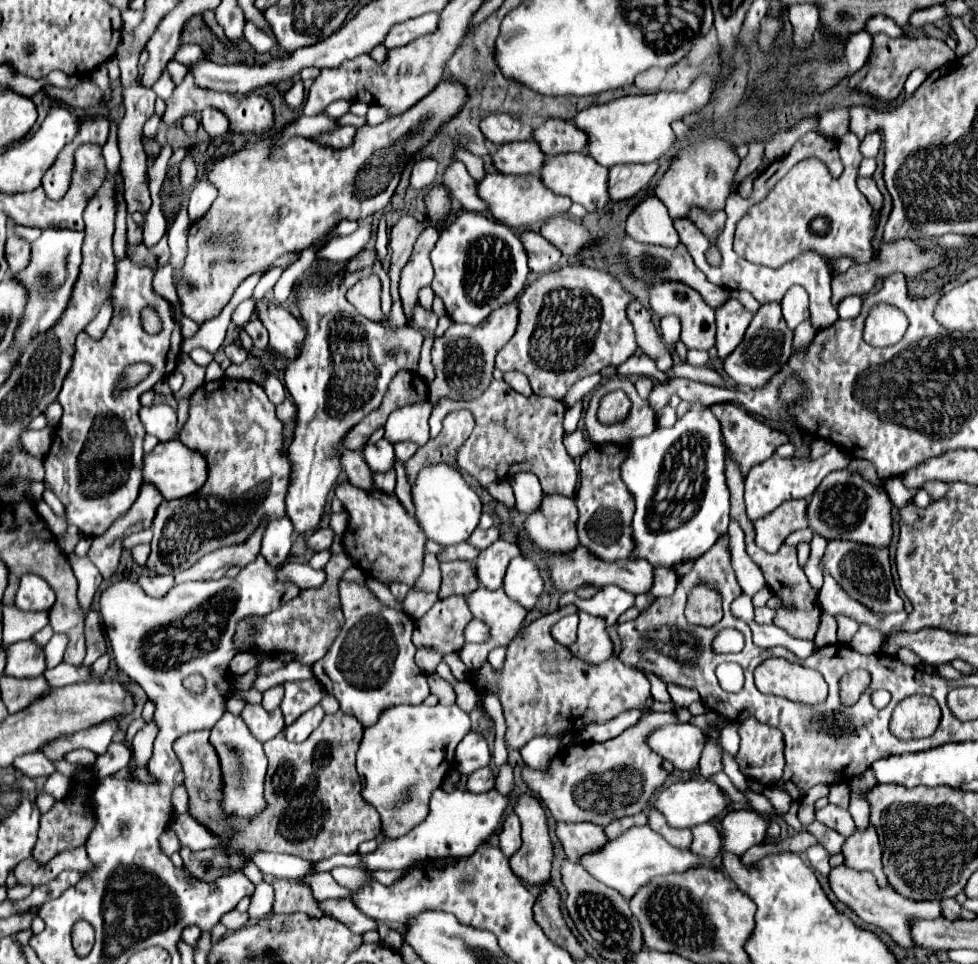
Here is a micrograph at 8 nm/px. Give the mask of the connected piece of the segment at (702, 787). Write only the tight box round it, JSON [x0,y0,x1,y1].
[653,780,731,828]

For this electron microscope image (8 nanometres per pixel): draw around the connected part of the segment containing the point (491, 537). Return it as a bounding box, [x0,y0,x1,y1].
[469,526,501,548]

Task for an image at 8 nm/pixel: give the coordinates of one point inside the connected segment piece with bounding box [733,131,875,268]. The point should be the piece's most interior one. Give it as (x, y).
(807, 209)

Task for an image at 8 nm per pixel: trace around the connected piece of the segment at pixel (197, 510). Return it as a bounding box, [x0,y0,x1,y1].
[145,378,289,574]

